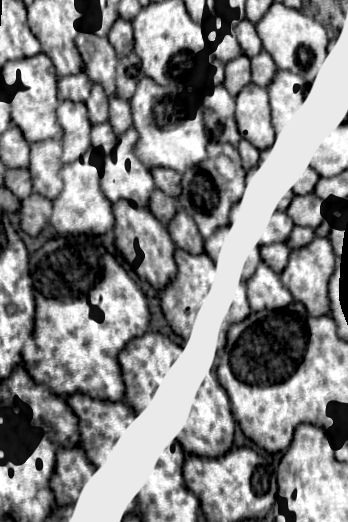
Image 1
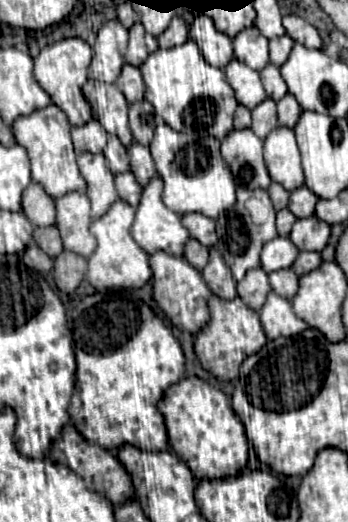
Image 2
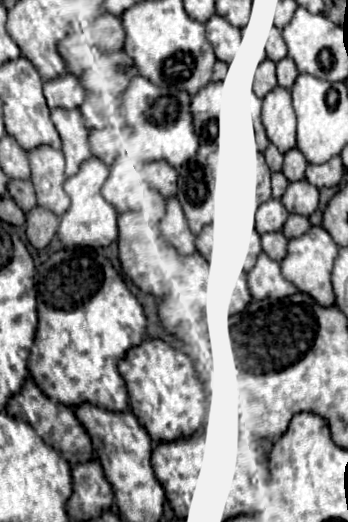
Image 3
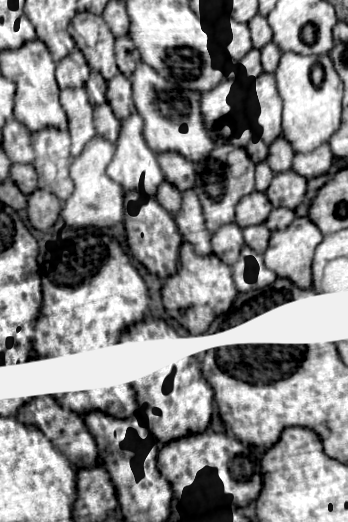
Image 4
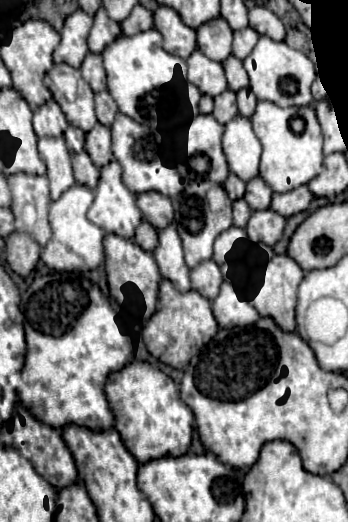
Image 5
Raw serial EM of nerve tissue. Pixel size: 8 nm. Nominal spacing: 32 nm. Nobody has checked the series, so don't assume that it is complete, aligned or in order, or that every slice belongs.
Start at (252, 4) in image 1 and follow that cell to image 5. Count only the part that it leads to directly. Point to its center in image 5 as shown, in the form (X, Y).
(244, 41)

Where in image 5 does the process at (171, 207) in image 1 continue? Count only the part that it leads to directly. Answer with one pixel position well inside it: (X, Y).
(147, 237)

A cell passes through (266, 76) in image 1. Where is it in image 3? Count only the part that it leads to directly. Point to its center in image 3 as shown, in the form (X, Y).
(286, 72)

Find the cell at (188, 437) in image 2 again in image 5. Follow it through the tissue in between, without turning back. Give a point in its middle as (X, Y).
(152, 420)

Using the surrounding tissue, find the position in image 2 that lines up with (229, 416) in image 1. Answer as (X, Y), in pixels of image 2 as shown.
(243, 443)

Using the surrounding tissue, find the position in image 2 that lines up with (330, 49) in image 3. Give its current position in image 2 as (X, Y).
(329, 83)

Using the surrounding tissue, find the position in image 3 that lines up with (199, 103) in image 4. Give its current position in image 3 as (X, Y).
(186, 104)

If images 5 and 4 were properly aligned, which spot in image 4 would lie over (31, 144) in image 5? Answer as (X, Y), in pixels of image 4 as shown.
(53, 97)

